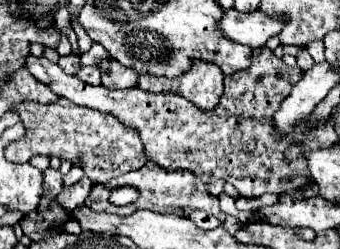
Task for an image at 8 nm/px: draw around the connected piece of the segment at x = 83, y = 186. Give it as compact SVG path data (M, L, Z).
M82 178L80 182L76 182L74 186L68 186L64 188L60 194L58 194L58 202L72 214L72 212L84 205L86 196L88 196L88 190L92 188L94 182L90 182L90 178Z

